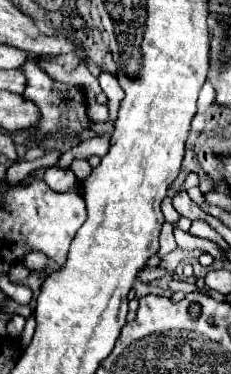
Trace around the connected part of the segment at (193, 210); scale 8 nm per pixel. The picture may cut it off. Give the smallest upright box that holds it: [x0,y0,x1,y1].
[172,192,210,220]

